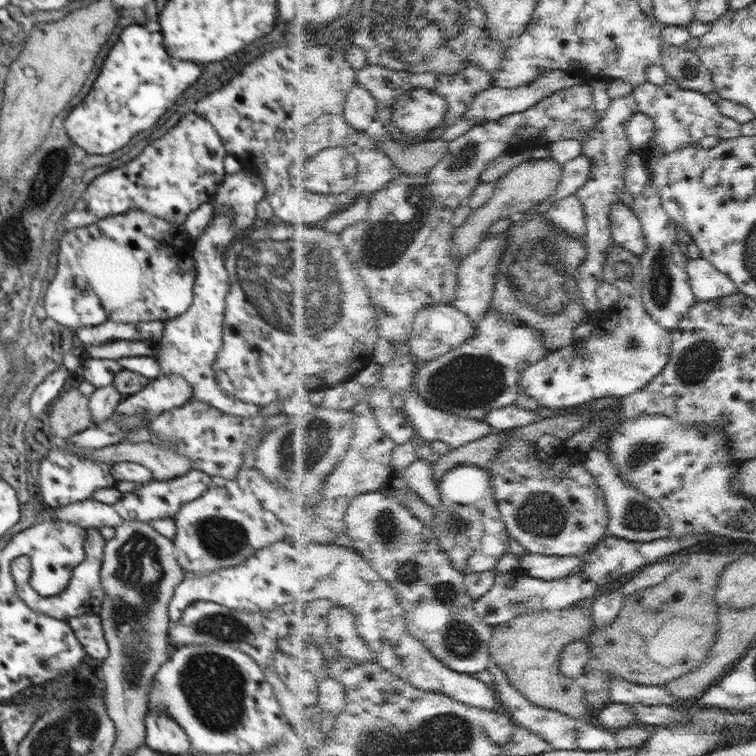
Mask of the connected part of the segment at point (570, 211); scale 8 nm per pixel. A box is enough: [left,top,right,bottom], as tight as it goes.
[546,195,589,240]

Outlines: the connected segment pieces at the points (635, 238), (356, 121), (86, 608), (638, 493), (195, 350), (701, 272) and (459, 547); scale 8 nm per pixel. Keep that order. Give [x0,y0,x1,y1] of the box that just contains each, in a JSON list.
[[613,201,648,257],[345,82,379,132],[11,529,107,621],[586,448,674,542],[156,206,263,418],[689,256,739,300],[435,465,512,575]]

